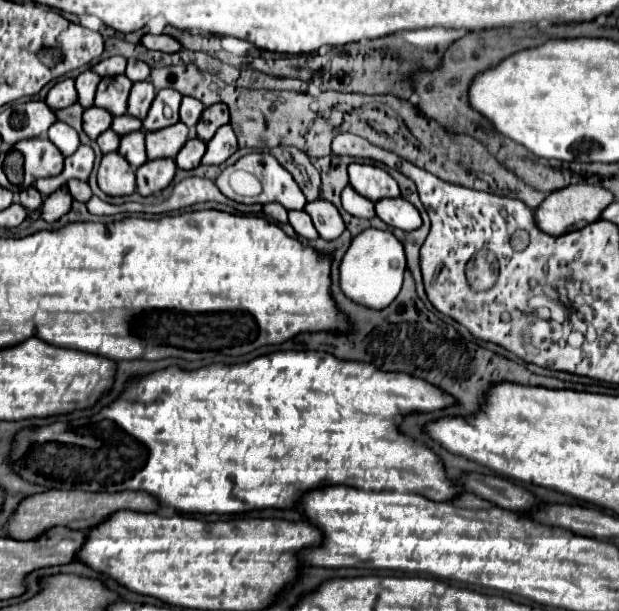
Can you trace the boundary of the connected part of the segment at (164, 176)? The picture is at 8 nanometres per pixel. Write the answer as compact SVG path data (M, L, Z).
M158 159L158 161L146 161L142 167L136 169L136 187L142 197L148 197L152 193L158 193L166 189L176 173L174 159Z

